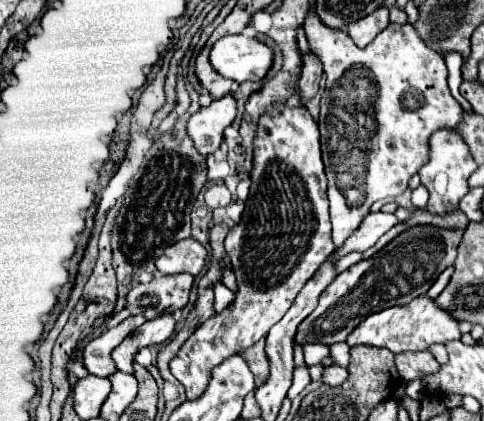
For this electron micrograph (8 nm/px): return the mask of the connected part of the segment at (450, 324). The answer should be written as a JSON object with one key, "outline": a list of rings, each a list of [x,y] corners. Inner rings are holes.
{"outline":[[[416,297],[416,301],[402,305],[402,307],[390,307],[380,313],[374,313],[366,317],[346,339],[350,347],[356,345],[374,345],[374,347],[386,347],[392,353],[404,353],[404,351],[426,351],[434,343],[448,343],[458,341],[462,337],[462,331],[458,327],[458,321],[444,309],[440,309],[432,299],[428,297]]]}

